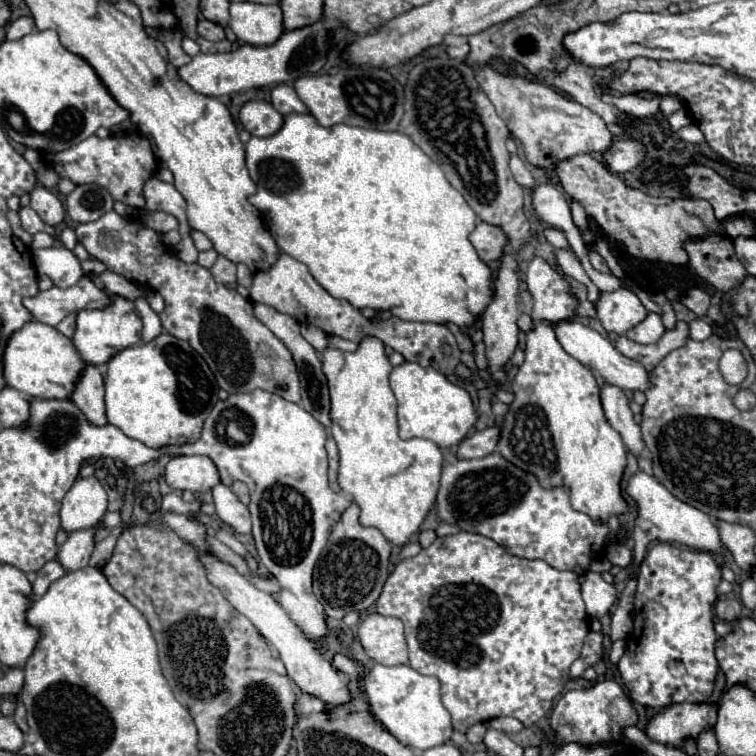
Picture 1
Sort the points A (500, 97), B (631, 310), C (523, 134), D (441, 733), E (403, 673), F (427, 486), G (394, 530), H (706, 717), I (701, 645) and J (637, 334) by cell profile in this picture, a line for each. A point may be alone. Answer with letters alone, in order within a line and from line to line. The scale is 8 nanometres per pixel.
A C
B
D E
F G
H
I
J

